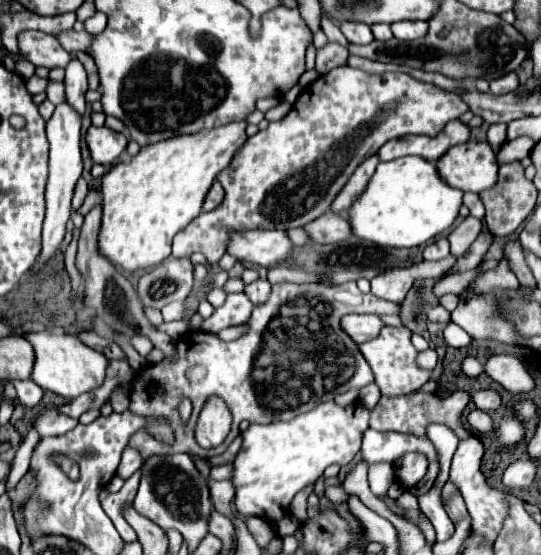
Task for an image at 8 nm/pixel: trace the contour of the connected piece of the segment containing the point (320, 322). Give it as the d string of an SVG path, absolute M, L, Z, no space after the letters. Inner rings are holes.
M280 282L272 286L268 302L254 306L248 330L238 340L224 342L215 334L186 332L176 342L178 360L174 364L162 360L154 366L146 366L138 372L136 384L130 392L130 410L146 416L150 422L156 418L170 420L174 430L174 442L156 442L146 428L138 430L130 438L130 446L138 448L142 458L150 454L186 452L200 458L212 458L222 454L230 442L238 436L238 424L242 420L256 424L270 424L290 420L318 402L334 400L338 394L350 388L362 388L374 380L372 370L362 356L358 344L342 330L340 318L352 312L380 312L398 316L400 304L362 294L356 282L340 286L322 284L290 284ZM186 396L192 400L192 416L182 430L178 418L178 402ZM208 396L220 396L232 412L232 430L228 438L212 450L204 450L194 440L194 428L198 414Z

